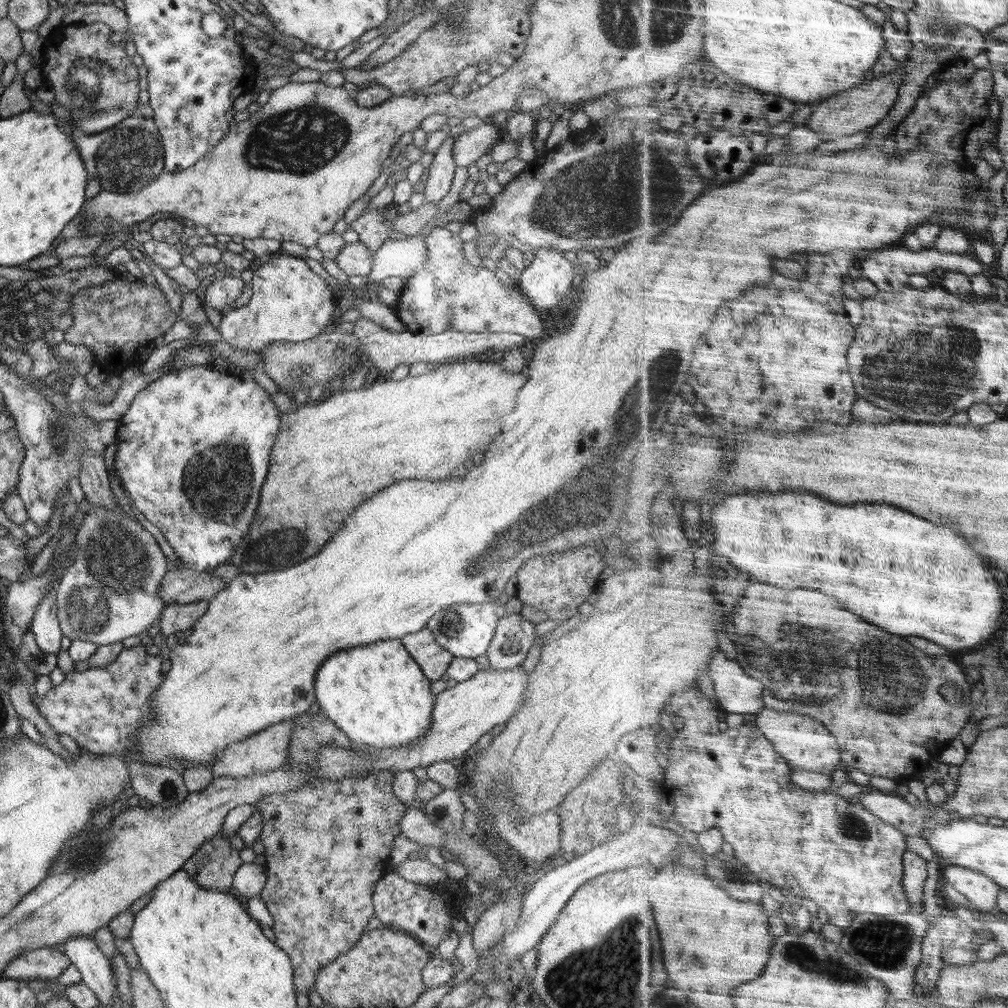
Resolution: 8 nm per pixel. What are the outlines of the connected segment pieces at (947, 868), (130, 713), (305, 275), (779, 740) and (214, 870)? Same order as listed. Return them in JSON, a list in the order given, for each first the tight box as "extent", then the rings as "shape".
[{"extent":[941,865,1003,912],"shape":[[[944,865],[941,879],[950,882],[963,893],[980,912],[990,912],[998,906],[1003,886],[983,872],[958,865]]]},{"extent":[34,644,171,754],"shape":[[[142,644],[125,648],[106,667],[90,667],[86,671],[73,670],[66,674],[64,681],[54,685],[43,698],[34,703],[48,724],[60,735],[68,735],[81,747],[81,750],[96,754],[129,754],[135,746],[135,734],[151,718],[150,696],[157,692],[166,673],[170,670],[171,660],[163,655],[148,655]]]},{"extent":[218,254,335,352],"shape":[[[288,254],[275,255],[266,258],[263,265],[253,270],[252,296],[248,304],[226,310],[218,330],[222,338],[238,350],[258,352],[276,341],[302,342],[317,337],[328,328],[334,316],[335,302],[331,286],[319,274],[310,270],[302,258]]]},{"extent":[756,707,844,775],"shape":[[[766,707],[757,716],[756,723],[761,734],[766,735],[777,747],[778,752],[794,769],[808,769],[831,775],[844,764],[841,744],[837,735],[816,718],[806,717],[798,712],[779,711]]]},{"extent":[181,833,243,891],"shape":[[[222,833],[203,842],[181,866],[201,887],[215,891],[231,891],[234,873],[243,863]]]}]

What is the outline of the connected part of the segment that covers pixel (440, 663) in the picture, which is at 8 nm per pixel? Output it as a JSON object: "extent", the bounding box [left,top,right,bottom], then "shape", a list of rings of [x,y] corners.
{"extent":[401,628,454,681],"shape":[[[429,628],[405,634],[401,641],[428,680],[436,681],[446,674],[454,656],[436,642]]]}

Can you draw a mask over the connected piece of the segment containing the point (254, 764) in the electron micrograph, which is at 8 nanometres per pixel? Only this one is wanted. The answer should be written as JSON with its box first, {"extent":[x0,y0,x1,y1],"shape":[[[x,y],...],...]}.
{"extent":[208,719,295,777],"shape":[[[295,719],[277,722],[252,733],[238,742],[230,743],[208,766],[215,777],[241,777],[242,775],[264,774],[276,770],[287,762],[291,734]]]}

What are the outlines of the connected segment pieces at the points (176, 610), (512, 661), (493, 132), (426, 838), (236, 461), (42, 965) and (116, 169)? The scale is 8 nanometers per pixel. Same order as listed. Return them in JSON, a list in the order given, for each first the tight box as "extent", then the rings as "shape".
[{"extent":[157,600,208,637],"shape":[[[208,600],[180,604],[178,602],[168,603],[162,610],[157,626],[164,637],[170,636],[178,630],[193,628],[196,621],[207,611]]]},{"extent":[486,611,540,670],"shape":[[[501,611],[499,621],[495,630],[495,635],[490,641],[490,646],[486,651],[488,656],[489,670],[510,670],[523,663],[530,647],[540,639],[534,627],[536,624],[526,621],[520,613],[510,614]]]},{"extent":[453,119,504,168],"shape":[[[487,119],[480,126],[468,129],[455,138],[453,142],[453,157],[456,166],[466,168],[484,156],[499,139],[504,137],[504,131],[497,128]]]},{"extent":[399,808,445,848],"shape":[[[408,808],[399,820],[399,827],[402,835],[422,847],[432,845],[441,848],[445,842],[443,830],[439,826],[431,824],[422,809]]]},{"extent":[115,365,281,573],"shape":[[[190,365],[185,369],[164,373],[160,378],[152,381],[146,388],[136,394],[134,400],[130,401],[128,410],[119,419],[116,442],[118,451],[116,452],[115,473],[119,476],[132,504],[142,514],[146,520],[150,520],[164,538],[168,541],[180,562],[185,568],[196,570],[196,572],[212,573],[220,564],[227,564],[228,560],[234,556],[234,551],[240,546],[243,536],[250,530],[250,523],[253,521],[258,504],[260,504],[260,488],[262,482],[268,474],[268,464],[276,436],[280,429],[281,414],[274,405],[272,394],[264,391],[262,381],[246,380],[238,372],[220,372],[211,365]]]},{"extent":[2,947,70,981],"shape":[[[53,947],[28,950],[14,957],[2,972],[3,979],[55,981],[70,967],[70,959]]]},{"extent":[72,114,164,194],"shape":[[[133,114],[96,134],[86,134],[82,129],[72,127],[72,138],[89,178],[97,180],[104,190],[130,194],[145,187],[164,171],[163,140],[153,119]]]}]

